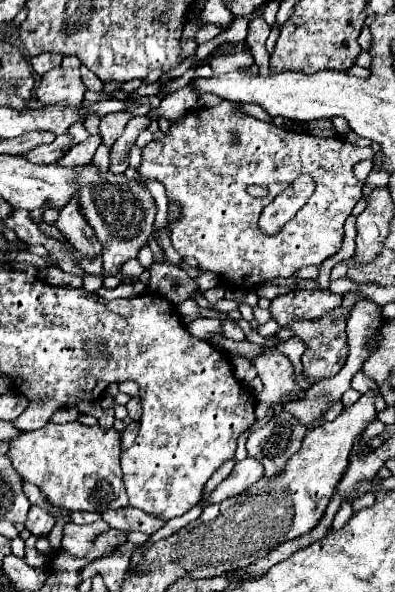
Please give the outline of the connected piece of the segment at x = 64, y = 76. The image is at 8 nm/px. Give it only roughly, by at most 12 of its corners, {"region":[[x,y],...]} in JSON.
{"region":[[79,69],[47,71],[35,95],[45,105],[83,101]]}

